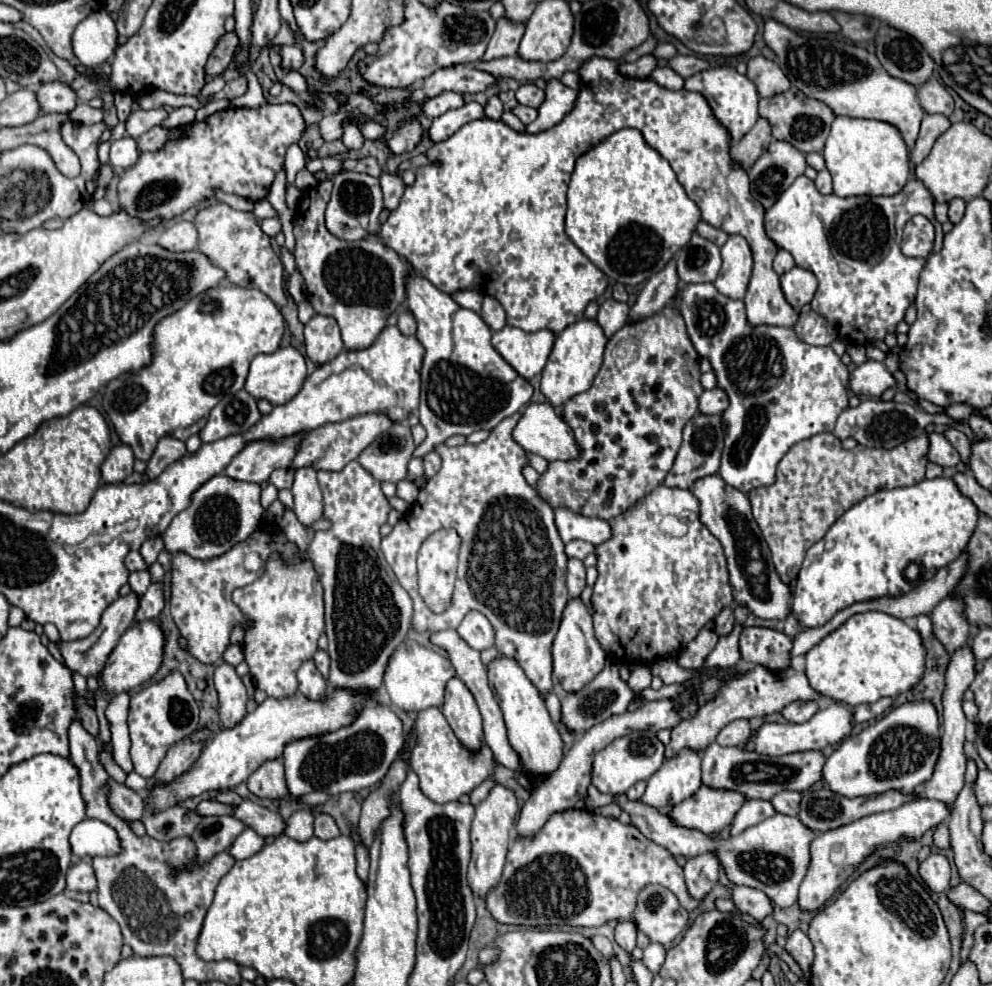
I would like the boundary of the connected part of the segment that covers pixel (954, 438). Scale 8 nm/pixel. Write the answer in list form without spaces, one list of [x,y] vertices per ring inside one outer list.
[[[947,430],[945,432],[945,438],[951,442],[951,446],[959,452],[959,456],[961,456],[961,462],[963,464],[969,464],[969,438],[963,434],[963,432],[959,432],[959,430]]]

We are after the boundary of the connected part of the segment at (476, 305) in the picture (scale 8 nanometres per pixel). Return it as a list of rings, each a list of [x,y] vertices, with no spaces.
[[[457,290],[457,292],[451,294],[451,298],[453,298],[459,306],[469,308],[469,310],[473,310],[473,312],[479,312],[479,310],[481,310],[481,300],[483,300],[483,296],[481,296],[481,292],[477,292],[477,290]]]

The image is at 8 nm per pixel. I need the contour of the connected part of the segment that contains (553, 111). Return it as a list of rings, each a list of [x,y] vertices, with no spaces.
[[[555,78],[549,80],[545,86],[545,102],[539,106],[539,116],[535,122],[526,126],[526,132],[537,134],[537,132],[543,132],[543,130],[555,126],[557,122],[561,122],[563,116],[573,108],[575,98],[577,98],[577,90],[571,92],[559,80],[555,80]]]

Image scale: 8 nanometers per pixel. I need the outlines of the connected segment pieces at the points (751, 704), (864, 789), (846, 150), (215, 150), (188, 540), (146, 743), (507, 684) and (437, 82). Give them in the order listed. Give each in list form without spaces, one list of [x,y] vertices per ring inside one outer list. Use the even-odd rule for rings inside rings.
[[[737,664],[737,666],[731,666],[731,668],[705,670],[699,676],[693,676],[687,682],[683,682],[683,686],[685,686],[683,692],[699,688],[699,684],[705,678],[719,678],[721,686],[717,688],[717,694],[715,694],[713,700],[709,700],[709,702],[705,702],[697,708],[695,716],[681,718],[679,724],[675,728],[671,728],[671,740],[665,746],[665,760],[677,756],[685,748],[701,754],[701,752],[705,752],[705,746],[709,746],[715,740],[715,736],[717,736],[717,744],[721,744],[721,746],[743,746],[743,744],[747,744],[747,740],[751,736],[749,722],[747,722],[749,718],[781,712],[783,706],[787,706],[793,700],[819,700],[821,698],[821,694],[817,694],[809,686],[803,672],[795,672],[793,668],[789,668],[789,670],[785,670],[783,674],[777,676],[777,674],[769,672],[767,668],[763,668],[759,664],[747,664],[747,666]],[[741,718],[745,718],[745,720],[741,720]]]
[[[907,702],[893,708],[881,720],[839,744],[823,766],[823,780],[835,794],[859,798],[881,794],[885,790],[901,790],[909,794],[931,778],[939,756],[939,720],[931,702]]]
[[[837,116],[825,142],[825,164],[833,176],[833,192],[837,196],[893,196],[901,192],[911,174],[909,148],[901,132],[881,120]]]
[[[267,104],[263,108],[227,108],[215,112],[207,120],[189,128],[187,138],[177,142],[167,142],[157,152],[143,152],[135,166],[125,170],[119,182],[119,206],[127,210],[131,216],[149,220],[161,216],[163,220],[171,220],[177,214],[183,214],[187,208],[199,204],[201,200],[213,196],[215,188],[221,188],[227,194],[239,194],[253,202],[263,200],[267,190],[275,178],[275,172],[284,164],[287,148],[299,140],[305,130],[305,122],[295,104]]]
[[[219,474],[191,494],[191,506],[171,520],[161,538],[165,550],[171,554],[183,552],[191,558],[209,560],[225,554],[225,550],[231,550],[237,542],[245,542],[245,538],[249,538],[253,530],[257,530],[263,518],[265,510],[259,506],[259,484],[233,482],[233,478]]]
[[[179,670],[169,672],[159,684],[151,684],[135,692],[131,696],[131,710],[129,710],[131,760],[135,772],[151,780],[159,762],[165,758],[167,750],[179,740],[185,740],[197,728],[199,728],[199,706]]]
[[[499,656],[487,666],[487,670],[489,670],[489,684],[505,718],[509,744],[513,746],[513,750],[517,750],[521,766],[525,766],[525,774],[535,782],[541,782],[543,778],[553,774],[553,770],[557,770],[561,758],[565,756],[565,744],[561,742],[561,734],[557,734],[557,726],[553,726],[543,696],[525,676],[521,666],[511,658]]]
[[[461,64],[461,66],[445,66],[437,72],[433,72],[423,88],[417,88],[413,92],[413,100],[415,102],[421,102],[423,96],[437,96],[445,90],[453,90],[457,94],[465,94],[465,92],[481,92],[485,90],[489,84],[493,84],[497,78],[487,74],[487,72],[481,72],[477,68],[473,68],[471,64]]]

